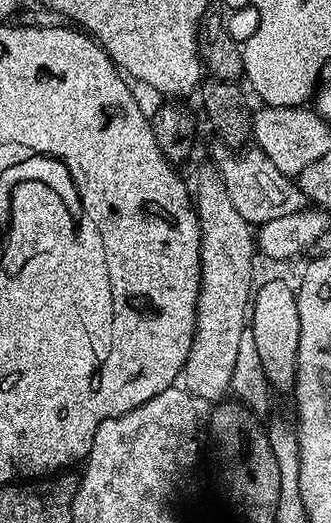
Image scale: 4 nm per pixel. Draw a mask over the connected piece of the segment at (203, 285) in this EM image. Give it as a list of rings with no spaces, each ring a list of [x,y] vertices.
[[[207,166],[200,172],[194,184],[194,207],[200,223],[200,289],[196,303],[196,329],[190,346],[190,354],[184,363],[182,384],[191,392],[197,401],[216,400],[220,402],[229,395],[234,366],[237,361],[238,345],[242,332],[250,320],[250,305],[254,295],[252,284],[252,259],[258,256],[256,237],[253,225],[238,214],[234,202],[230,202],[230,194],[226,194],[226,186],[215,167]]]

